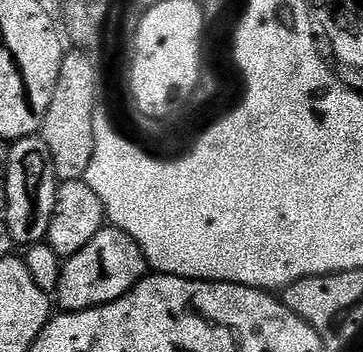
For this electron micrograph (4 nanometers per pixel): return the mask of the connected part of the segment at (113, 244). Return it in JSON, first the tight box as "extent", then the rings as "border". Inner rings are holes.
{"extent":[54,228,146,312],"border":[[[105,228],[60,268],[60,283],[54,291],[55,301],[64,312],[89,310],[110,304],[135,288],[146,277],[146,263],[140,246],[124,230]]]}

